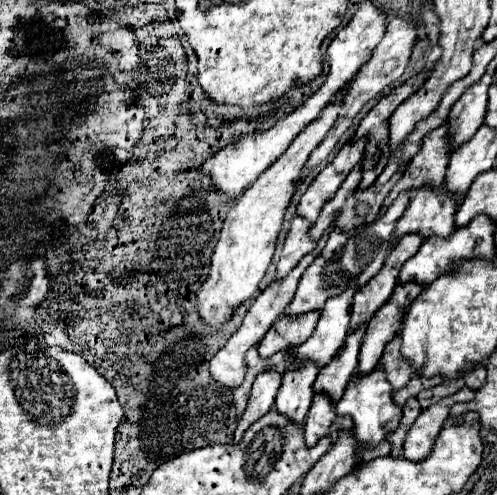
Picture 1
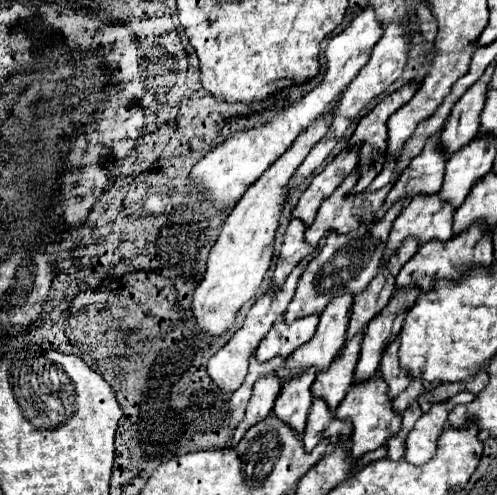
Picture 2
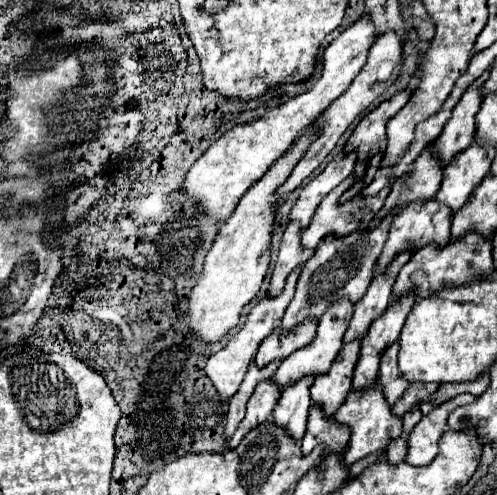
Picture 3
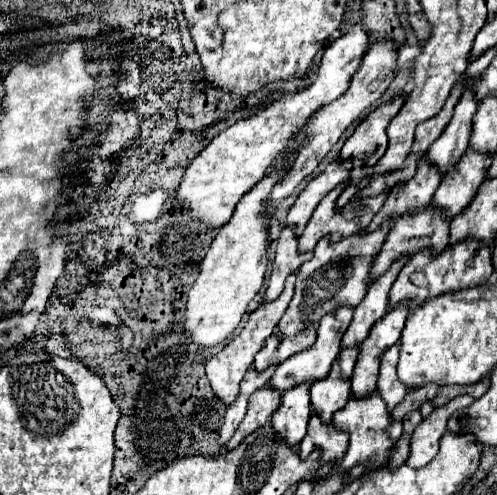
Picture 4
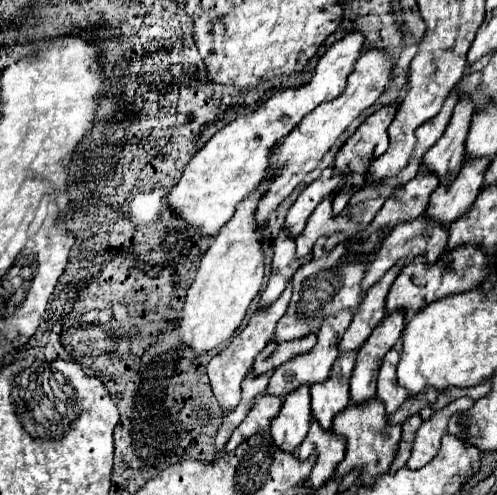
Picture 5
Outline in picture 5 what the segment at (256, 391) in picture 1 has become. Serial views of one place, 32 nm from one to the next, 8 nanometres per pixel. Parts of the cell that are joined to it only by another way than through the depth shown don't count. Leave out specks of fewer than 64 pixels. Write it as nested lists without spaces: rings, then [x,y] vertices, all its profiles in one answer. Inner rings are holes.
[[[262,392],[256,398],[254,408],[248,412],[248,416],[242,420],[242,424],[232,432],[228,444],[224,446],[226,452],[232,452],[236,446],[240,446],[244,440],[248,440],[254,434],[264,434],[270,428],[270,420],[278,416],[282,406],[280,398],[268,396],[266,392]]]

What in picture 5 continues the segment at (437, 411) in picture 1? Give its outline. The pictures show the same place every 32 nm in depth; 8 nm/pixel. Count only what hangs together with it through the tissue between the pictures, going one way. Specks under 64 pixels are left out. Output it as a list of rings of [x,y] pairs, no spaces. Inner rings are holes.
[[[468,398],[454,400],[452,404],[448,404],[448,408],[434,412],[432,418],[420,426],[420,430],[416,432],[416,438],[414,438],[412,456],[408,460],[410,470],[418,470],[418,468],[426,466],[436,456],[436,452],[440,448],[440,440],[446,434],[446,424],[448,424],[450,416],[454,412],[462,412],[462,410],[472,408],[472,404],[474,404],[474,400],[468,400]]]

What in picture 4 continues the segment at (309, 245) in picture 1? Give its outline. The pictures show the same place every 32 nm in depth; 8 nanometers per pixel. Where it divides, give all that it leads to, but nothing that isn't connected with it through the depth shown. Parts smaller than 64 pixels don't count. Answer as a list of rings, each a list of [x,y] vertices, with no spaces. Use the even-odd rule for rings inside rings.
[[[284,228],[280,238],[278,238],[278,244],[276,244],[274,268],[272,268],[272,274],[270,274],[268,288],[264,292],[264,302],[276,300],[280,296],[280,292],[284,290],[286,278],[290,274],[294,274],[310,258],[312,258],[312,252],[298,254],[298,242],[296,242],[294,228]]]

